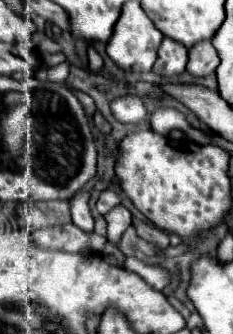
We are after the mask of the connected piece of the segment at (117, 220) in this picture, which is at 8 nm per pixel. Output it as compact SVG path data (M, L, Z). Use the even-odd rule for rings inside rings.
M114 206L108 214L104 214L104 220L108 224L108 240L116 244L122 236L122 232L130 226L132 214L124 206Z

